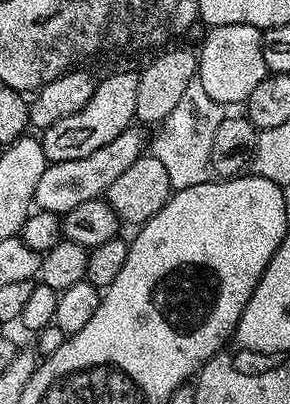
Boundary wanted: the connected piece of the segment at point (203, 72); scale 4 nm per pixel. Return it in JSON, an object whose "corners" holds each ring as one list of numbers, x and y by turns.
{"corners":[[245,23,213,27,207,32,204,44,198,47,198,78,200,90,216,103,243,104,257,85,270,74,263,57,261,28]]}

